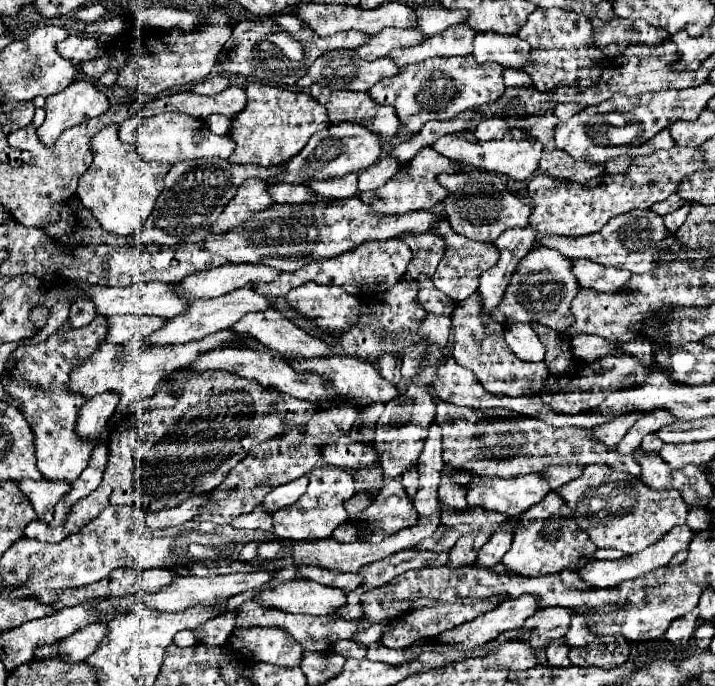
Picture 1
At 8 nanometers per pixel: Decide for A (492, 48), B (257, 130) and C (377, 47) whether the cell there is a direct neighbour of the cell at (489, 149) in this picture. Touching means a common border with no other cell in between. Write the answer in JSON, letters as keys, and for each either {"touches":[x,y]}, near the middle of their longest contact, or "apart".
{"A":"apart","B":"apart","C":"apart"}

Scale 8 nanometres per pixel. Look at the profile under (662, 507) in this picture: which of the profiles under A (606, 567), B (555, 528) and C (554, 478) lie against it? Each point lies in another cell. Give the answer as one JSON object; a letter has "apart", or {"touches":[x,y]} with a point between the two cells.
{"A":{"touches":[657,541]},"B":{"touches":[574,518]},"C":{"touches":[570,480]}}

